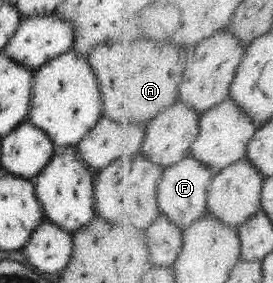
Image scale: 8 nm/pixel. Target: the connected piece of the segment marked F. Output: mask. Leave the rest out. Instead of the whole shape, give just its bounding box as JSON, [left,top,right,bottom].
[159,154,216,230]

